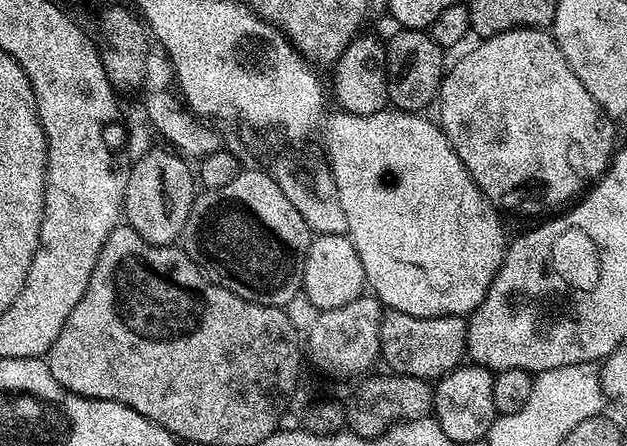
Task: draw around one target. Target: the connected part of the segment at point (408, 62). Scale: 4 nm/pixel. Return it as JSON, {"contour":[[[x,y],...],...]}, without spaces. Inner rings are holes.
{"contour":[[[402,28],[394,37],[389,38],[386,44],[386,74],[387,74],[387,98],[399,112],[425,113],[426,107],[433,105],[438,99],[438,88],[442,84],[444,75],[444,63],[442,64],[444,49],[430,37],[429,31],[417,28]]]}

